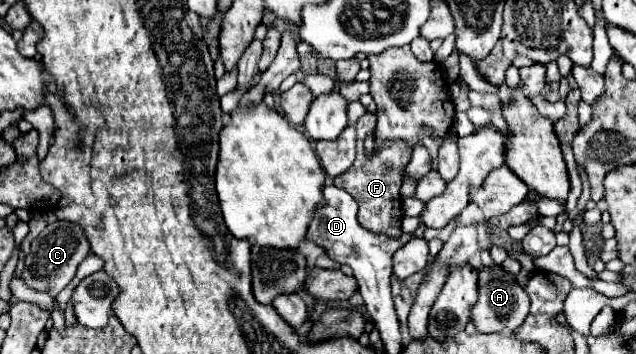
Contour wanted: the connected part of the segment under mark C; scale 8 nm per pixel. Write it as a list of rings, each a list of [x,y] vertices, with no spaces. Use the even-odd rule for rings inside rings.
[[[55,221],[47,225],[41,235],[31,243],[31,251],[25,257],[25,269],[21,273],[21,279],[27,287],[57,297],[71,283],[79,263],[89,255],[89,251],[89,241],[87,237],[83,237],[79,225],[73,225],[69,221]]]

